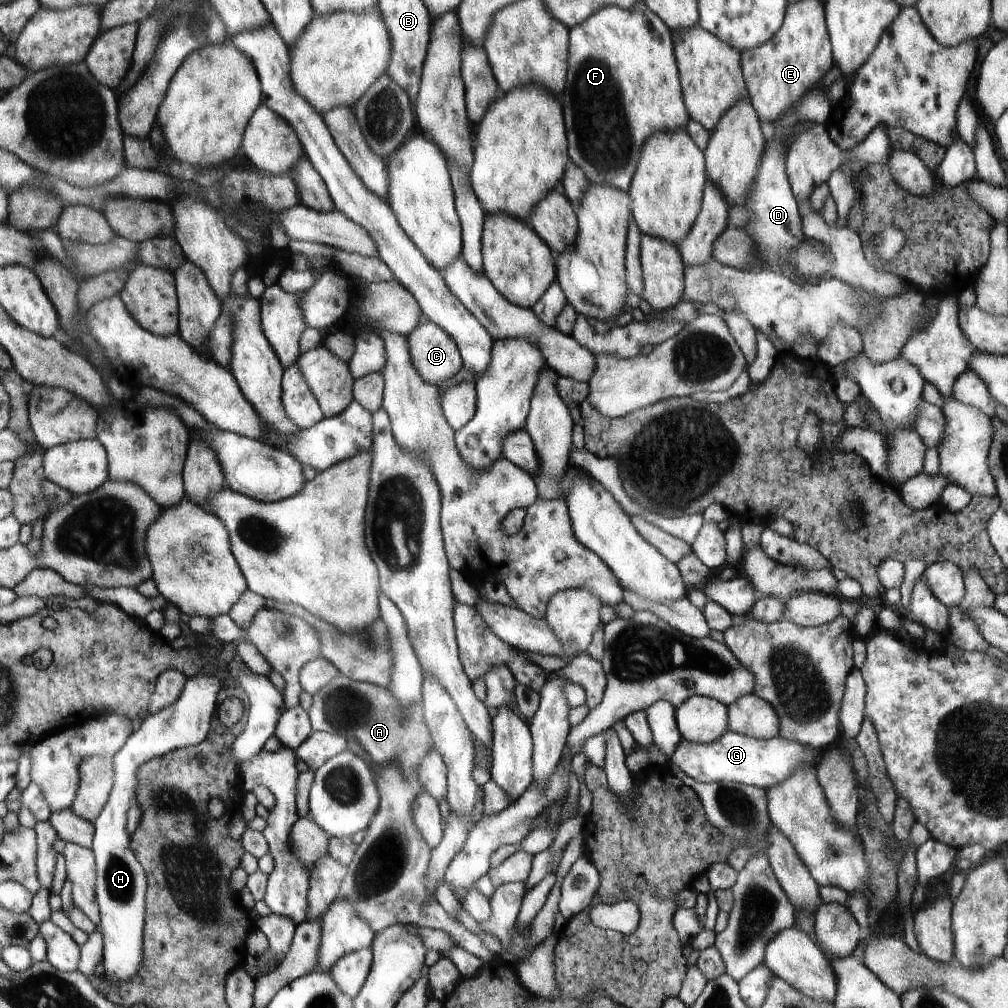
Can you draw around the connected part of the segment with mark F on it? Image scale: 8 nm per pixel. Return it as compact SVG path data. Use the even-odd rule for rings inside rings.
M641 1L634 8L609 6L572 28L572 70L567 70L570 90L568 142L572 164L582 169L591 184L608 185L628 193L643 146L657 131L680 131L690 122L683 98L672 30Z

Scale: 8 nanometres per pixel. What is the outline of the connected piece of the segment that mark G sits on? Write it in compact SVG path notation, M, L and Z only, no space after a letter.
M727 730L709 743L681 740L670 755L672 765L681 768L688 776L700 783L726 782L744 783L766 790L782 782L800 763L816 765L821 754L782 737L757 739L736 731Z

